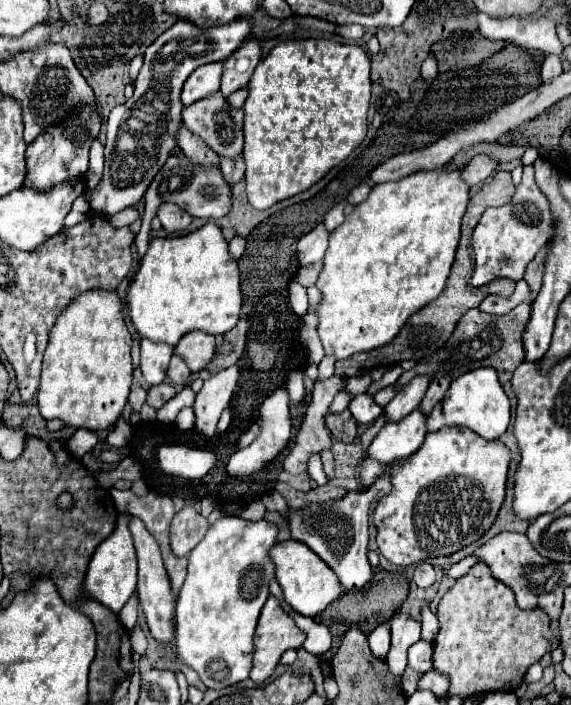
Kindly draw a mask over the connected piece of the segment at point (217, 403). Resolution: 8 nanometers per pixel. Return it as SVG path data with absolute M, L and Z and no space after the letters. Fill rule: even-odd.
M239 363L221 369L219 373L215 373L213 377L209 377L203 385L203 389L197 393L195 399L195 415L197 415L197 431L205 437L213 437L215 435L215 427L217 421L223 413L223 409L229 405L233 391L237 387L239 381Z

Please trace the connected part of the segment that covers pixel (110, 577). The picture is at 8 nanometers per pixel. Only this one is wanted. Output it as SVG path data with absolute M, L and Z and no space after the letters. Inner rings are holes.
M119 515L119 523L115 531L95 549L95 555L91 557L91 563L87 567L87 575L83 581L83 591L91 595L91 599L103 603L109 607L113 613L119 613L123 605L129 601L131 593L135 591L137 585L137 557L135 557L135 547L131 533L127 529L127 517Z

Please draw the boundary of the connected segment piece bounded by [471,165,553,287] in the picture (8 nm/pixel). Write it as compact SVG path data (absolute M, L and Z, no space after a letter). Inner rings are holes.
M527 165L523 167L523 179L517 185L513 199L501 207L489 207L481 215L473 231L475 271L471 277L471 285L481 287L501 277L511 281L521 281L527 263L537 255L537 251L547 243L551 235L553 235L553 227L551 227L549 201L535 183L533 165Z

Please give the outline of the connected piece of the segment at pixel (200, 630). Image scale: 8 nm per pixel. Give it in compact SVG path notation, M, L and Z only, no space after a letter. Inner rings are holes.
M239 517L217 519L201 543L189 553L187 579L177 597L175 659L193 667L209 689L225 689L249 677L253 667L253 635L261 607L269 597L269 581L275 577L269 549L275 545L277 527L267 521L245 523Z

